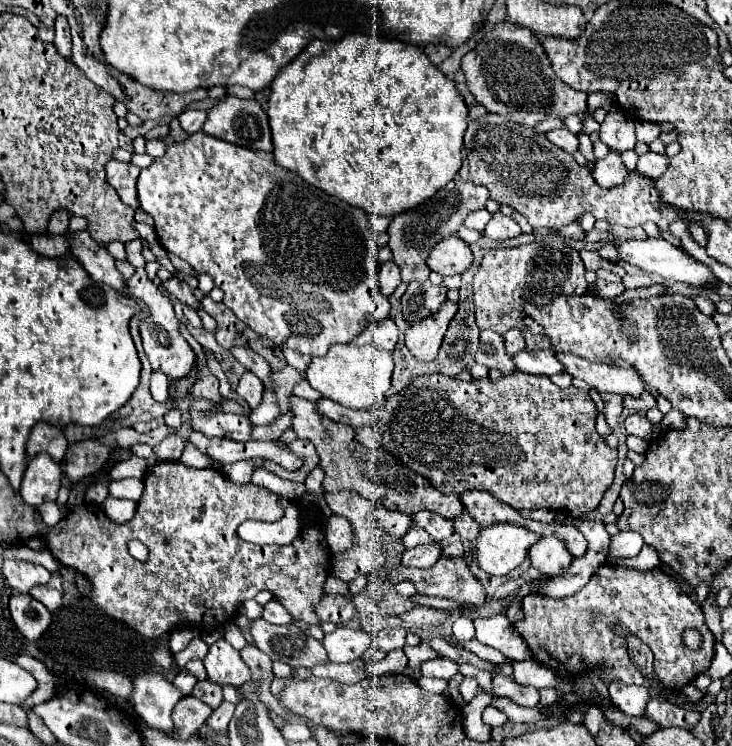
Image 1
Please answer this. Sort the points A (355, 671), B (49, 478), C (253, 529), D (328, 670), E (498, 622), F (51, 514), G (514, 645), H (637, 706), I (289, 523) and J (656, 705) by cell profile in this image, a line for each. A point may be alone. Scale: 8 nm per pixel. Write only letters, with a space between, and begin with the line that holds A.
A D
B
C I
E G
F
H
J

